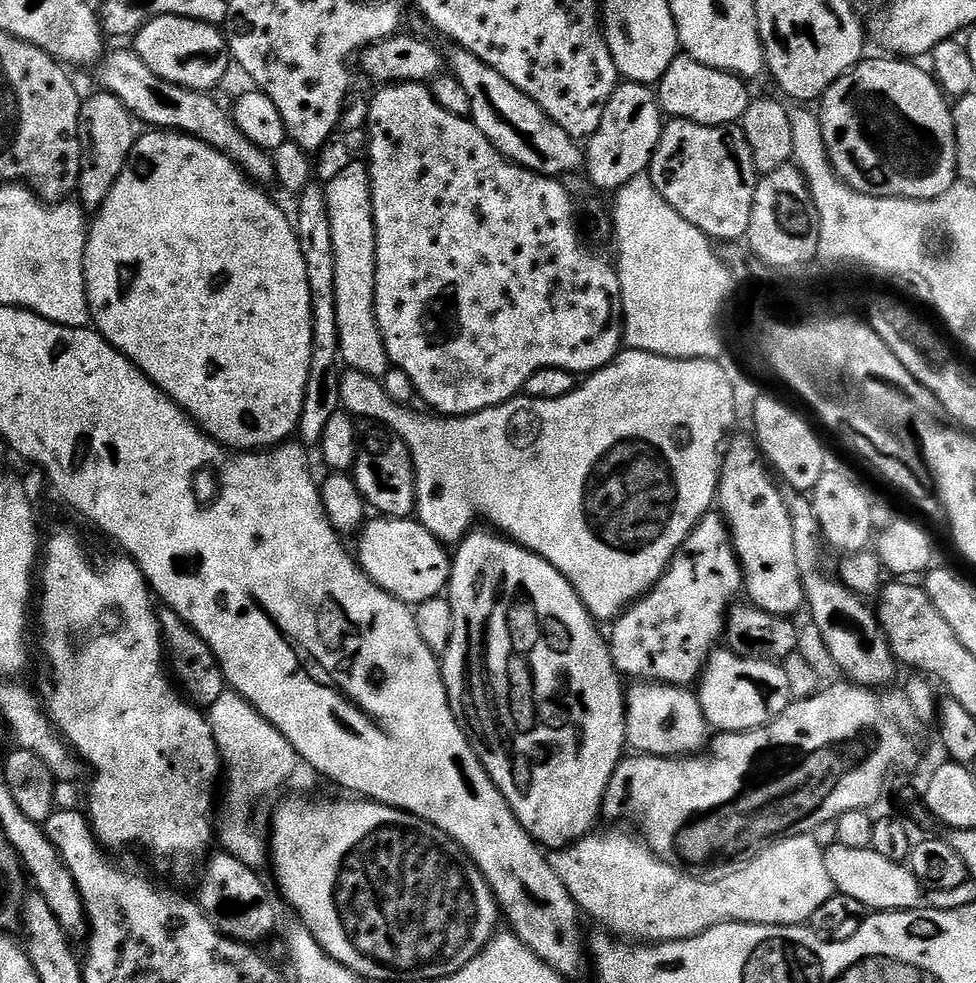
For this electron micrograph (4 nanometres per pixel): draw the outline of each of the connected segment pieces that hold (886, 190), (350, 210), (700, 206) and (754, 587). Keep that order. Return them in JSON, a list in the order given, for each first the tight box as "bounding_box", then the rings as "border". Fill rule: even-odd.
[{"bounding_box":[818,58,958,200],"border":[[[865,58],[850,69],[842,78],[838,78],[827,88],[818,104],[818,115],[822,126],[822,138],[828,151],[828,161],[832,164],[832,169],[836,171],[837,177],[849,184],[854,190],[858,190],[867,196],[900,196],[903,200],[933,200],[950,186],[957,183],[958,173],[956,171],[956,131],[952,121],[952,109],[949,97],[946,95],[931,71],[923,72],[919,68],[919,63],[909,62],[904,58],[884,58],[888,60],[871,60]]]},{"bounding_box":[325,162,390,378],"border":[[[354,162],[350,166],[346,166],[346,170],[342,170],[342,174],[338,174],[338,178],[334,178],[334,182],[330,182],[325,188],[326,206],[329,210],[330,233],[333,239],[333,254],[336,261],[334,262],[334,290],[336,291],[337,302],[337,330],[340,339],[340,360],[353,372],[361,372],[362,374],[370,374],[377,378],[383,378],[390,367],[388,355],[386,354],[386,346],[382,342],[382,334],[378,330],[378,322],[376,321],[376,311],[374,310],[374,282],[376,281],[376,227],[374,226],[374,214],[372,213],[372,179],[368,177],[368,166],[364,162]]]},{"bounding_box":[650,118,758,241],"border":[[[683,118],[669,119],[652,155],[650,175],[658,194],[713,241],[747,237],[758,173],[743,127],[711,128]]]},{"bounding_box":[718,439,806,618],"border":[[[751,439],[736,440],[732,449],[723,453],[718,508],[732,532],[732,545],[744,570],[747,599],[770,614],[792,618],[806,601],[798,562],[794,562],[794,529],[790,526],[785,493],[779,492],[775,483],[769,465]]]}]

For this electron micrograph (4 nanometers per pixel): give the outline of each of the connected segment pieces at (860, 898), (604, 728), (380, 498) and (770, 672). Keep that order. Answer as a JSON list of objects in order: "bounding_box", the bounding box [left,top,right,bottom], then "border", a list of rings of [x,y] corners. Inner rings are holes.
[{"bounding_box":[824,842,922,912],"border":[[[832,842],[824,848],[826,874],[830,874],[833,889],[854,902],[862,902],[866,910],[878,912],[907,912],[919,905],[922,900],[922,886],[907,863],[899,864],[890,858],[882,858],[873,848],[854,850]]]},{"bounding_box":[442,530,626,850],"border":[[[492,530],[484,531],[488,532],[469,532],[460,541],[452,556],[452,573],[448,579],[446,599],[450,610],[454,610],[454,630],[450,634],[450,646],[446,646],[442,653],[444,685],[457,722],[464,727],[464,733],[468,736],[476,756],[488,771],[488,777],[496,783],[498,790],[512,807],[512,813],[516,815],[518,822],[532,835],[537,844],[548,850],[559,850],[583,840],[593,831],[592,823],[598,818],[601,819],[610,778],[626,756],[626,688],[625,685],[620,685],[622,677],[612,661],[612,649],[605,633],[603,636],[596,629],[599,628],[597,621],[592,619],[568,579],[558,570],[554,570],[554,566],[550,566],[550,562],[546,562],[536,552],[523,548],[503,534]]]},{"bounding_box":[354,430,416,518],"border":[[[376,430],[380,432],[372,432],[368,436],[368,441],[363,441],[362,447],[357,451],[356,454],[356,462],[354,465],[354,479],[356,482],[356,485],[358,486],[358,490],[363,494],[364,496],[364,502],[365,505],[369,509],[377,508],[379,515],[384,518],[408,518],[413,515],[414,509],[416,507],[416,471],[412,469],[412,459],[410,458],[410,454],[408,453],[408,447],[399,440],[397,436],[392,435],[391,432],[387,430]]]},{"bounding_box":[698,650,793,734],"border":[[[717,650],[709,656],[698,681],[698,695],[704,717],[720,734],[765,728],[793,701],[783,663],[755,660],[753,656],[740,656],[731,650]]]}]

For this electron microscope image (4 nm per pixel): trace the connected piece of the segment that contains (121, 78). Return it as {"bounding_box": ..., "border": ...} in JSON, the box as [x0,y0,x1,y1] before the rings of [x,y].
{"bounding_box":[98,48,275,186],"border":[[[120,48],[117,52],[109,51],[98,65],[100,71],[99,87],[105,92],[114,94],[126,105],[141,125],[151,126],[156,130],[183,132],[185,136],[193,136],[206,142],[211,148],[217,148],[222,154],[229,156],[254,184],[261,186],[275,185],[275,162],[265,149],[258,147],[236,124],[236,117],[215,100],[215,95],[206,92],[195,92],[182,86],[174,86],[174,82],[166,82],[166,78],[158,78],[142,58],[134,50],[128,52]]]}

